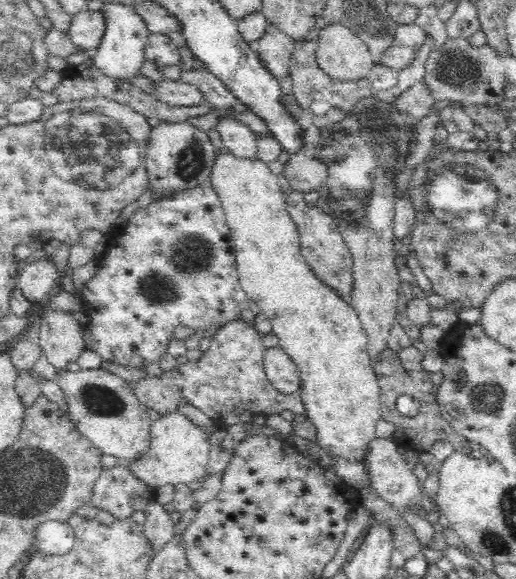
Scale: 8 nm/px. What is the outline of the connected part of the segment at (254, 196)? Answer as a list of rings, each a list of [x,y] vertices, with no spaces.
[[[219,150],[210,175],[211,186],[222,201],[226,222],[235,240],[239,280],[247,300],[257,304],[260,312],[270,320],[272,333],[279,338],[278,347],[289,355],[298,369],[301,378],[299,396],[305,404],[307,418],[317,429],[317,445],[330,456],[337,454],[365,460],[368,445],[376,438],[376,425],[382,418],[380,381],[371,364],[368,335],[357,311],[333,287],[326,285],[303,258],[299,230],[287,210],[286,193],[279,175],[273,174],[267,165],[259,159],[236,158],[229,151]]]

